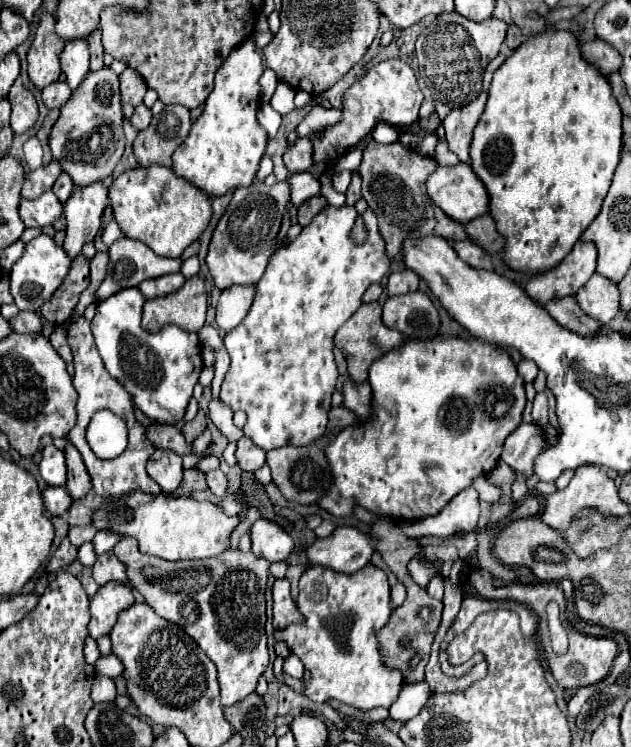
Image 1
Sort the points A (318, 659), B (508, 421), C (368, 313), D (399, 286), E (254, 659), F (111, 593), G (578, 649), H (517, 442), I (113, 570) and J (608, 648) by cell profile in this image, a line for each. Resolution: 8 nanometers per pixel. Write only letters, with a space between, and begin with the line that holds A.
A
B
C
D
E
F
G J
H
I

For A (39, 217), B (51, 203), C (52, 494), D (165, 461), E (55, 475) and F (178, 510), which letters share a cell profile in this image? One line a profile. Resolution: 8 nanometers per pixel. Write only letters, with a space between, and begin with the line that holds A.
A B
C
D
E
F

